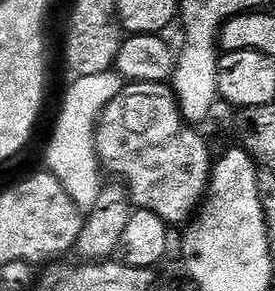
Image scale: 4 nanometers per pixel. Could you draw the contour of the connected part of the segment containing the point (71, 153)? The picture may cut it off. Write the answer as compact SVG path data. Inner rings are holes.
M115 69L98 72L98 76L82 76L73 81L73 86L64 94L64 103L60 106L60 115L56 118L56 131L48 142L47 169L70 192L70 200L78 204L81 212L94 208L98 201L98 192L105 179L100 179L102 167L100 157L96 154L96 125L100 122L100 113L118 96L118 92L126 85Z

